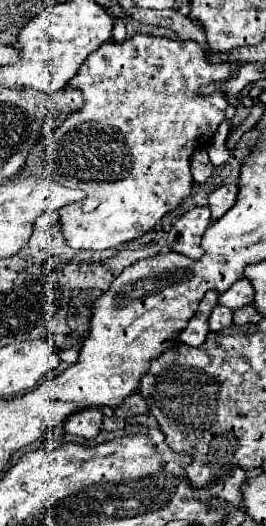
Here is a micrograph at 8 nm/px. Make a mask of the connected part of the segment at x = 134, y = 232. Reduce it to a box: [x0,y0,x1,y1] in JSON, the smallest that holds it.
[18,33,238,251]

